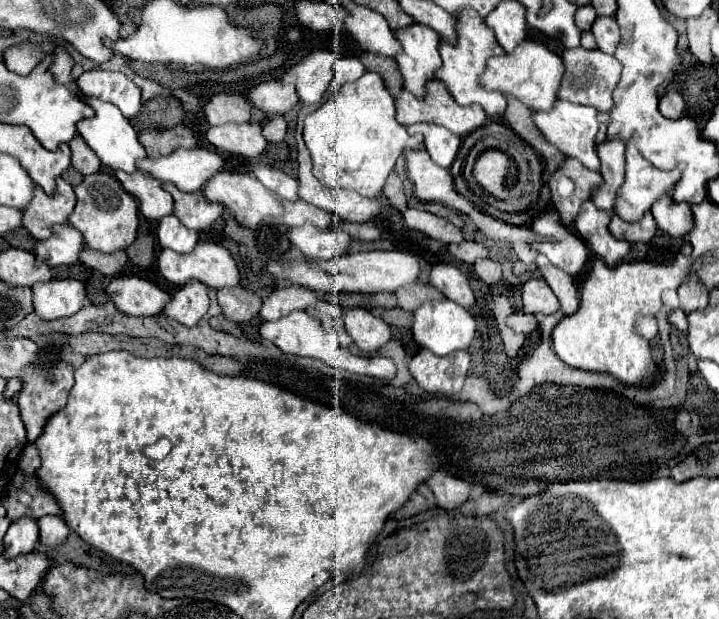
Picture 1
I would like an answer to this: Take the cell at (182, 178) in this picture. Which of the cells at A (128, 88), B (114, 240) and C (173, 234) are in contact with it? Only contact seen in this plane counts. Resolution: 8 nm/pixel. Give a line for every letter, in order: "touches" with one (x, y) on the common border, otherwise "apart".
A: apart
B: apart
C: apart

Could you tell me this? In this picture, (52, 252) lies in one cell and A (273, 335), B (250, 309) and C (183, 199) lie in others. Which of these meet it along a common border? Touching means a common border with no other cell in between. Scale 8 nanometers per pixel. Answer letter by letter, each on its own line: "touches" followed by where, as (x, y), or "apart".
A: apart
B: apart
C: apart

